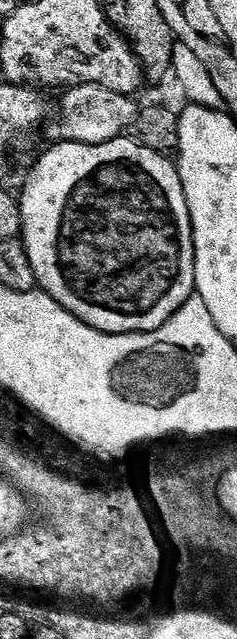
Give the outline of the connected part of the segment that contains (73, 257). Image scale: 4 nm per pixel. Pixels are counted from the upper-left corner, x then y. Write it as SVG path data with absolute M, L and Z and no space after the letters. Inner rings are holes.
M121 136L106 144L91 146L81 142L57 141L36 162L36 167L28 174L24 182L24 195L19 195L20 215L22 216L22 237L24 247L30 256L30 268L34 268L37 287L51 296L66 312L82 320L90 328L107 334L145 334L162 328L186 300L193 297L196 289L194 272L194 244L192 243L192 225L186 196L177 163L172 158L164 158L158 152L138 144L131 136Z

